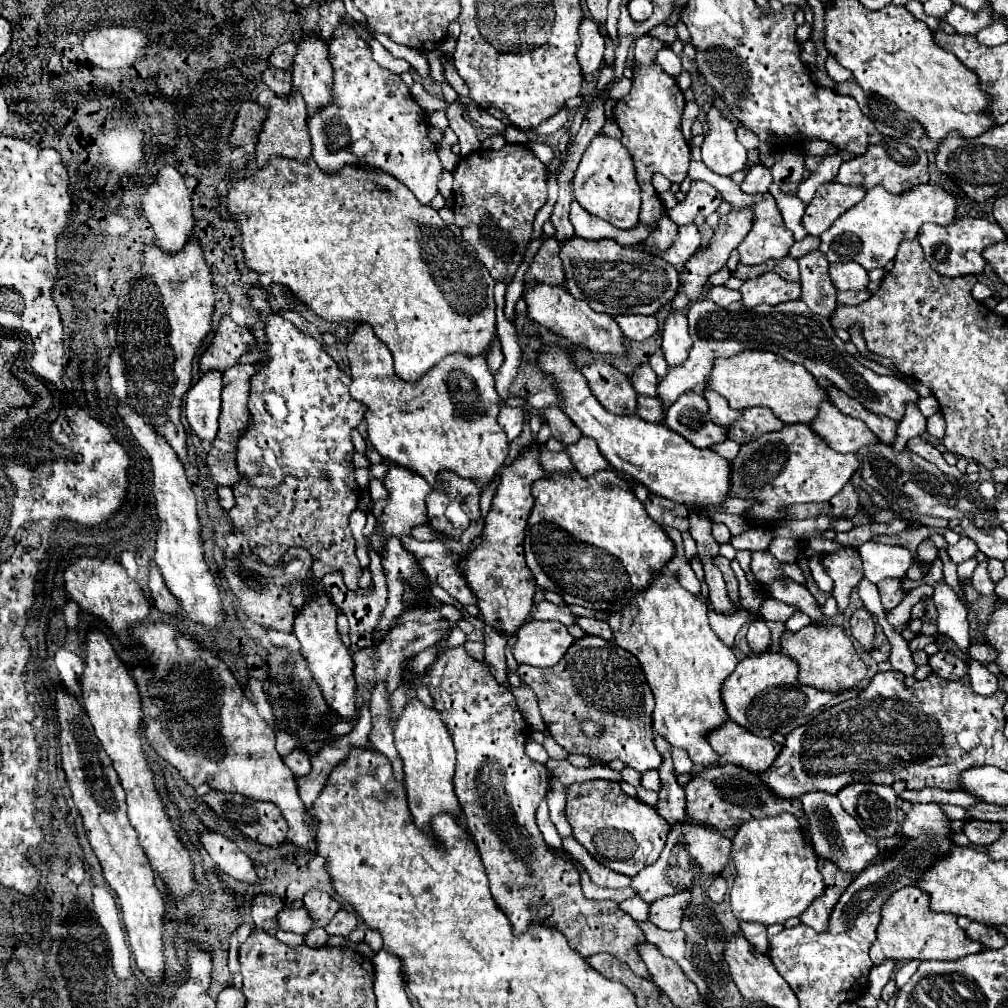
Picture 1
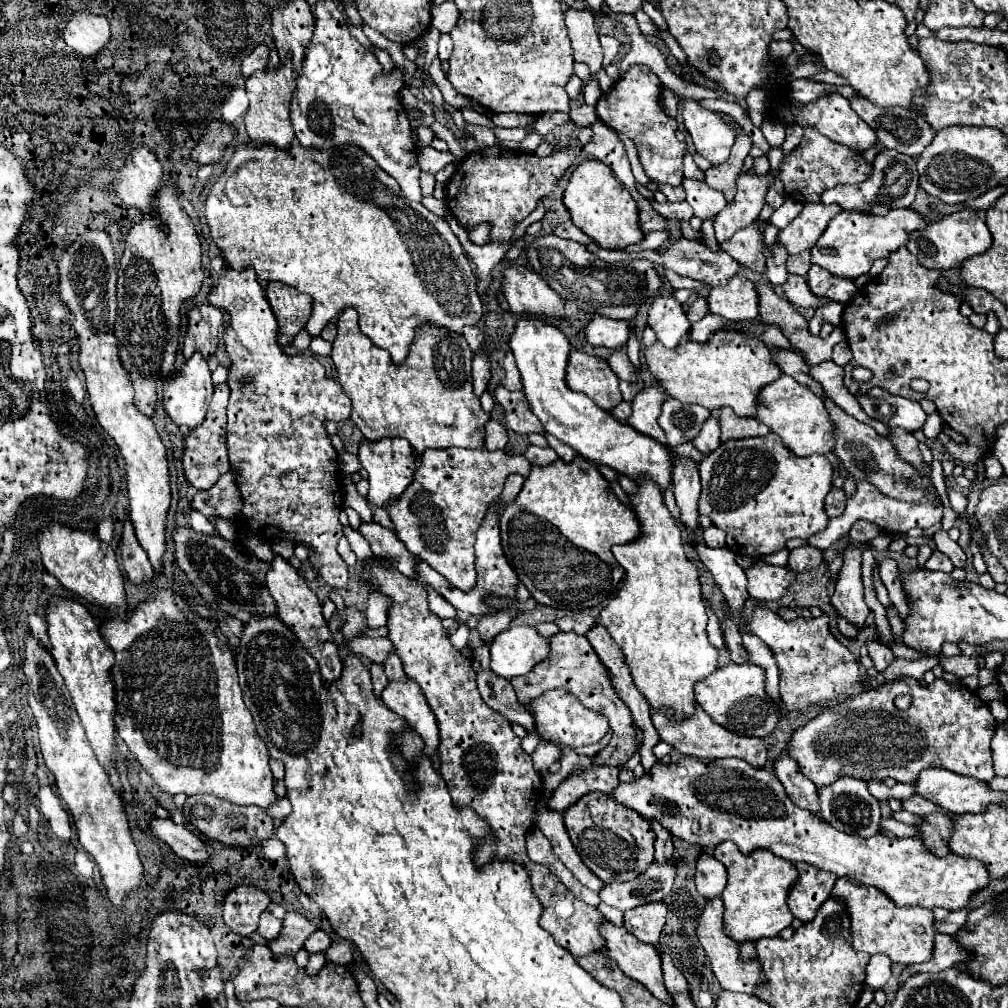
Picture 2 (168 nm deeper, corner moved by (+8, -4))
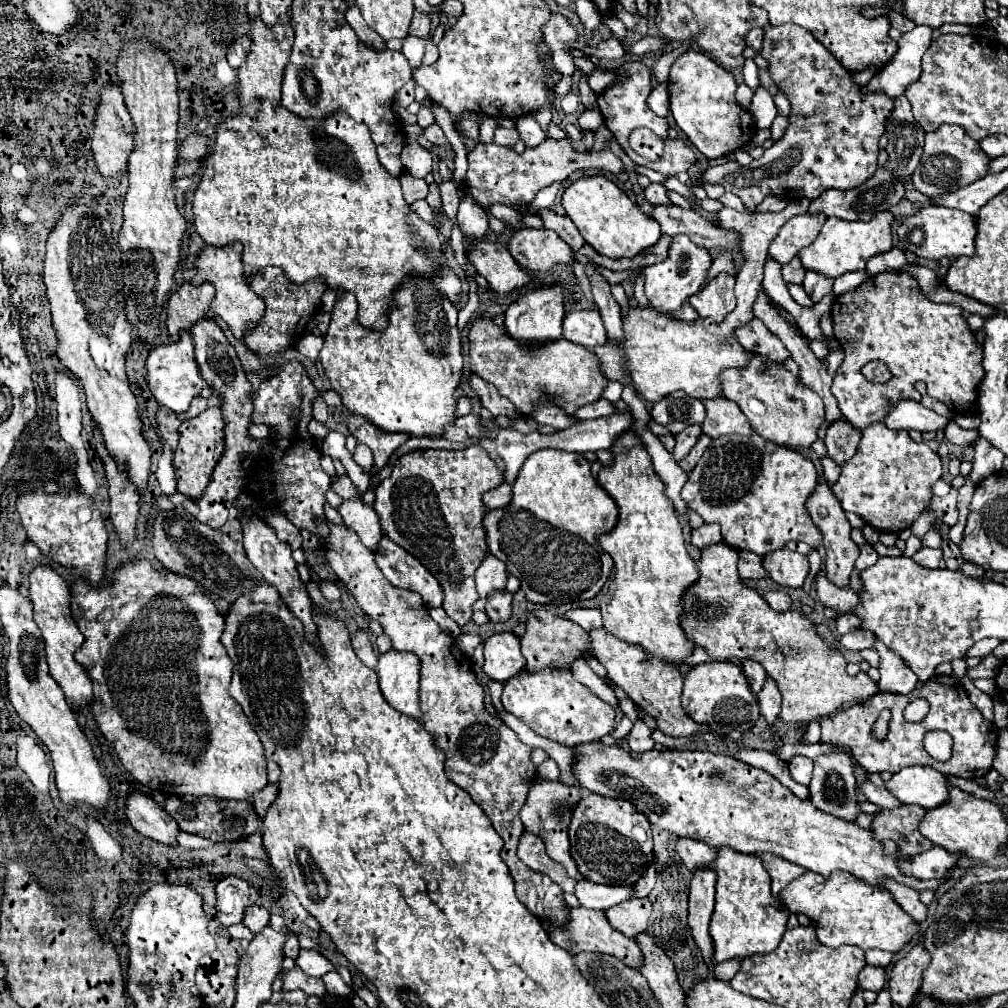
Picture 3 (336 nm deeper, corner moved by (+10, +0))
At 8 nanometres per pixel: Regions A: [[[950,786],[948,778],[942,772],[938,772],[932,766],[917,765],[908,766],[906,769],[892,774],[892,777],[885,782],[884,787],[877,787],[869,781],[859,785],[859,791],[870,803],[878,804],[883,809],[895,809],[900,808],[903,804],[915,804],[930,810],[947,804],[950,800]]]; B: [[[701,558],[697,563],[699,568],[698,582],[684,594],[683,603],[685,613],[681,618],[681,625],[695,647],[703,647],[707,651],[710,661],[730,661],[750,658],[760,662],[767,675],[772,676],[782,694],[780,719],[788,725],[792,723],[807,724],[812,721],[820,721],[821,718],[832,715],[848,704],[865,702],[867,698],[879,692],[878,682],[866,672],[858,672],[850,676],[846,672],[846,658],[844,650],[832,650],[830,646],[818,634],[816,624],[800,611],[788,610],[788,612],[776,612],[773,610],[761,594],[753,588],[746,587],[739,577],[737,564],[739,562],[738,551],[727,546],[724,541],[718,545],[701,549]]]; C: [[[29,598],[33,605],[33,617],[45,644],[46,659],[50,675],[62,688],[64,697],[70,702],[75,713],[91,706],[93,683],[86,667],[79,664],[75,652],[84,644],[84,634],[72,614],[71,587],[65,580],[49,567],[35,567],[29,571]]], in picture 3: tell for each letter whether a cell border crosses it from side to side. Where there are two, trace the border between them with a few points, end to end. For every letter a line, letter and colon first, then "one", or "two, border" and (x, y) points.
A: two, border (884, 787), (894, 796), (903, 803)
B: one
C: one

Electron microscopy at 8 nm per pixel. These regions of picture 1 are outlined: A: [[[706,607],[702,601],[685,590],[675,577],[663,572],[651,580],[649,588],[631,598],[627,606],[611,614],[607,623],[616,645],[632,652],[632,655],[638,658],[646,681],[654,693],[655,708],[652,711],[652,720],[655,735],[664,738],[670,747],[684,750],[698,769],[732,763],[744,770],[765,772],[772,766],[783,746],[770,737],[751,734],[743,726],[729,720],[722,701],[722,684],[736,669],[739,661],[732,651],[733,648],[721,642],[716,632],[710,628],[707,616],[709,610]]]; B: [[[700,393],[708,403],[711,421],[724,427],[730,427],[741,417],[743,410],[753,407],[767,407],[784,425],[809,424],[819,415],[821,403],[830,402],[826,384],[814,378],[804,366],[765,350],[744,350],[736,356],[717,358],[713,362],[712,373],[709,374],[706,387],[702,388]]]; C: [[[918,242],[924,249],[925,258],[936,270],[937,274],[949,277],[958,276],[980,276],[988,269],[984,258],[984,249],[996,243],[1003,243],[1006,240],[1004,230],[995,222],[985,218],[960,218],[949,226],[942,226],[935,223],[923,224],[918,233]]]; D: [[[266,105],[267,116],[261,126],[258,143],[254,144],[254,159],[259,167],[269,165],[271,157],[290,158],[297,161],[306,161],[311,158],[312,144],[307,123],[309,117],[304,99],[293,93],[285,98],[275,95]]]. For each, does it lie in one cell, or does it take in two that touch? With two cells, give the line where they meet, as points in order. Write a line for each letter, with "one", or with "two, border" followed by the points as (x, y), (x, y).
A: two, border (728, 720), (719, 728), (713, 729), (706, 735), (707, 742), (715, 751), (720, 763)
B: two, border (705, 387), (713, 389), (732, 408), (741, 411)
C: one
D: one

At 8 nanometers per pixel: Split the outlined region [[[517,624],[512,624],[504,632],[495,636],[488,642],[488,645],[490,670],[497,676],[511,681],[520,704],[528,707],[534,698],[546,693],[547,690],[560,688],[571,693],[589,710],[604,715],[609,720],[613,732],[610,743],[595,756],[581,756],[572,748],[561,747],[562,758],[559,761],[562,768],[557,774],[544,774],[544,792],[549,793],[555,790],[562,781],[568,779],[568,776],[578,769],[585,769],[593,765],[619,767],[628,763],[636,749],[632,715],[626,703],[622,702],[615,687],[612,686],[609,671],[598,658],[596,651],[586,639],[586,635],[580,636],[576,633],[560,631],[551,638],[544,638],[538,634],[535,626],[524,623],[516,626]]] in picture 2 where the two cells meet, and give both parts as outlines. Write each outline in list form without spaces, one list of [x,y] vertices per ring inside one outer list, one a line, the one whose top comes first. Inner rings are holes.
[[[517,624],[488,642],[490,670],[509,681],[530,673],[549,656],[549,638],[538,634],[535,626]]]
[[[558,632],[549,638],[549,656],[543,662],[538,663],[535,668],[524,676],[518,676],[511,680],[515,694],[524,707],[537,698],[539,695],[546,693],[547,690],[560,688],[566,690],[573,697],[580,700],[580,703],[589,710],[593,710],[609,720],[610,728],[613,732],[612,739],[607,746],[604,746],[595,756],[581,756],[572,748],[561,747],[562,768],[557,774],[546,773],[543,776],[544,792],[549,793],[559,787],[560,783],[573,771],[585,769],[593,765],[605,765],[619,767],[629,762],[635,754],[636,739],[635,730],[633,728],[632,715],[628,706],[619,697],[616,689],[611,684],[611,675],[607,668],[604,667],[596,651],[592,648],[590,642],[586,639],[586,635],[580,636],[572,632]]]

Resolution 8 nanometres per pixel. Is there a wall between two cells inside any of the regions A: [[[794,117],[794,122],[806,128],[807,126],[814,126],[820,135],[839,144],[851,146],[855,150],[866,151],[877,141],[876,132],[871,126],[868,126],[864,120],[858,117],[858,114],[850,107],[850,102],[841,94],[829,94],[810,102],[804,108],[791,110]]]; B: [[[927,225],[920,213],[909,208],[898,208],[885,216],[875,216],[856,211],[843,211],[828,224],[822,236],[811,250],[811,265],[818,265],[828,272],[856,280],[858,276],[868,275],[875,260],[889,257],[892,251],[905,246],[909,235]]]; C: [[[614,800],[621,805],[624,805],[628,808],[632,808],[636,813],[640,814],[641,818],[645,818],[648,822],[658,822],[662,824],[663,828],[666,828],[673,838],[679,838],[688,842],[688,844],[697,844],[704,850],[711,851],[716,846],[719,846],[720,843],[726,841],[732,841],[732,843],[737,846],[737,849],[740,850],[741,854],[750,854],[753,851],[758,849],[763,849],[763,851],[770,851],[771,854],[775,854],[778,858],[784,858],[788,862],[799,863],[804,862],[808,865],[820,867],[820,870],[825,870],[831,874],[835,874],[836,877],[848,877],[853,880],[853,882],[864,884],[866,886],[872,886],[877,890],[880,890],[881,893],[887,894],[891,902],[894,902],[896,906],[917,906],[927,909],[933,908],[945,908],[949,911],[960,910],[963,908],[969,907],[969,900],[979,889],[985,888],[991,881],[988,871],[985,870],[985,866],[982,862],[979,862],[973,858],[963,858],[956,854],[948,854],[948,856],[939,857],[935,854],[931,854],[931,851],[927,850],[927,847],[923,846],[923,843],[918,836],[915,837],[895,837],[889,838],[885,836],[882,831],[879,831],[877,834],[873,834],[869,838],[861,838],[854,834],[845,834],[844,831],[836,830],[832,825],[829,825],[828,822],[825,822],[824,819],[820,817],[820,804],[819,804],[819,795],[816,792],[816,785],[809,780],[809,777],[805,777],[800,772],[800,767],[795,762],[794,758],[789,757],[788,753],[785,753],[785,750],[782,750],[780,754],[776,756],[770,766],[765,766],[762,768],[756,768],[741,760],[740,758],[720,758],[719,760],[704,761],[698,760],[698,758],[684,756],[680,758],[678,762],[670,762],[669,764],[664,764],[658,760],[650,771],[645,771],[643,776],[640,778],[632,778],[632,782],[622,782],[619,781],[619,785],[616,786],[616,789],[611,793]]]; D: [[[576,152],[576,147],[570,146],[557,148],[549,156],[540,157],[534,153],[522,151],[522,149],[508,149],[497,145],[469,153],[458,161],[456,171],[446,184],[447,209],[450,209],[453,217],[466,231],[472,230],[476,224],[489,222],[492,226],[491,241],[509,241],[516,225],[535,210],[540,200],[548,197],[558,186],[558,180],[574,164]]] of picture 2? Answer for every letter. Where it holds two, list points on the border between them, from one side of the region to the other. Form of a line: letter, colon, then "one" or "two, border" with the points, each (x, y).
A: one
B: one
C: two, border (771, 767), (777, 779), (783, 785), (787, 797), (793, 803), (809, 809), (819, 816)
D: one

